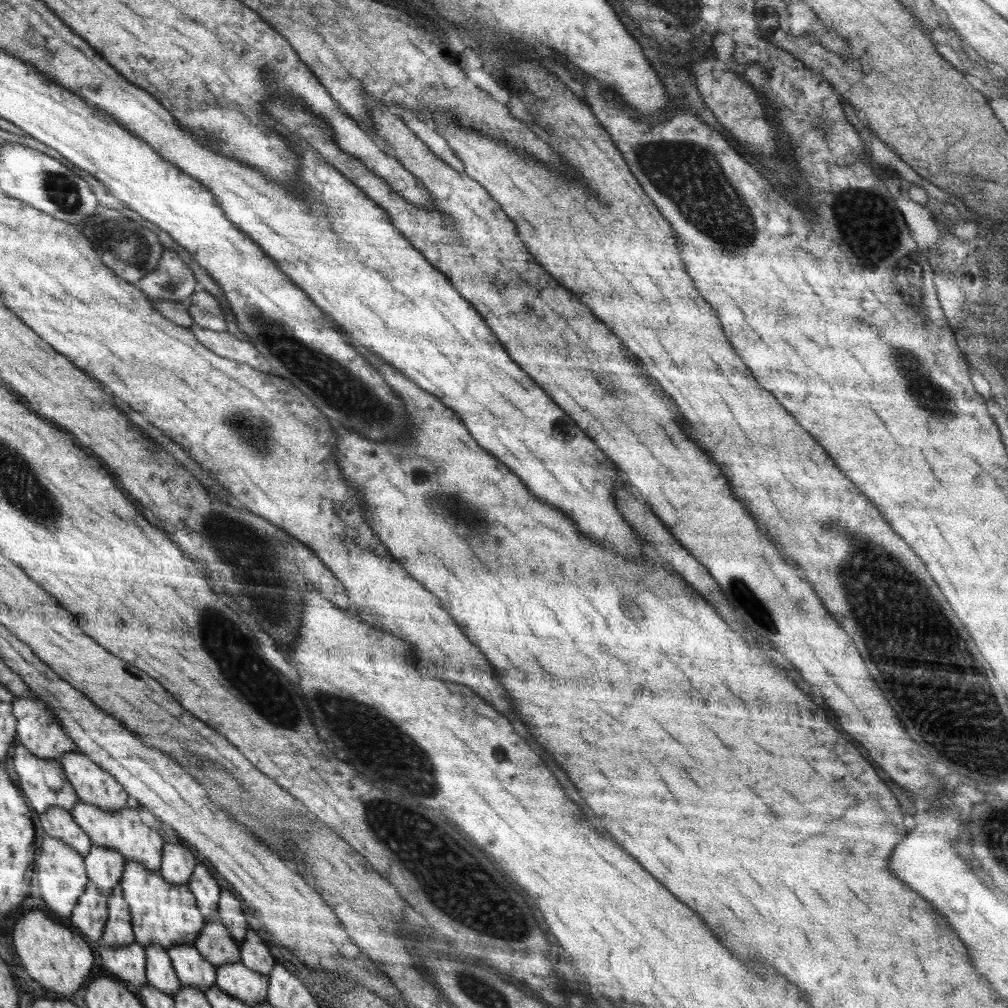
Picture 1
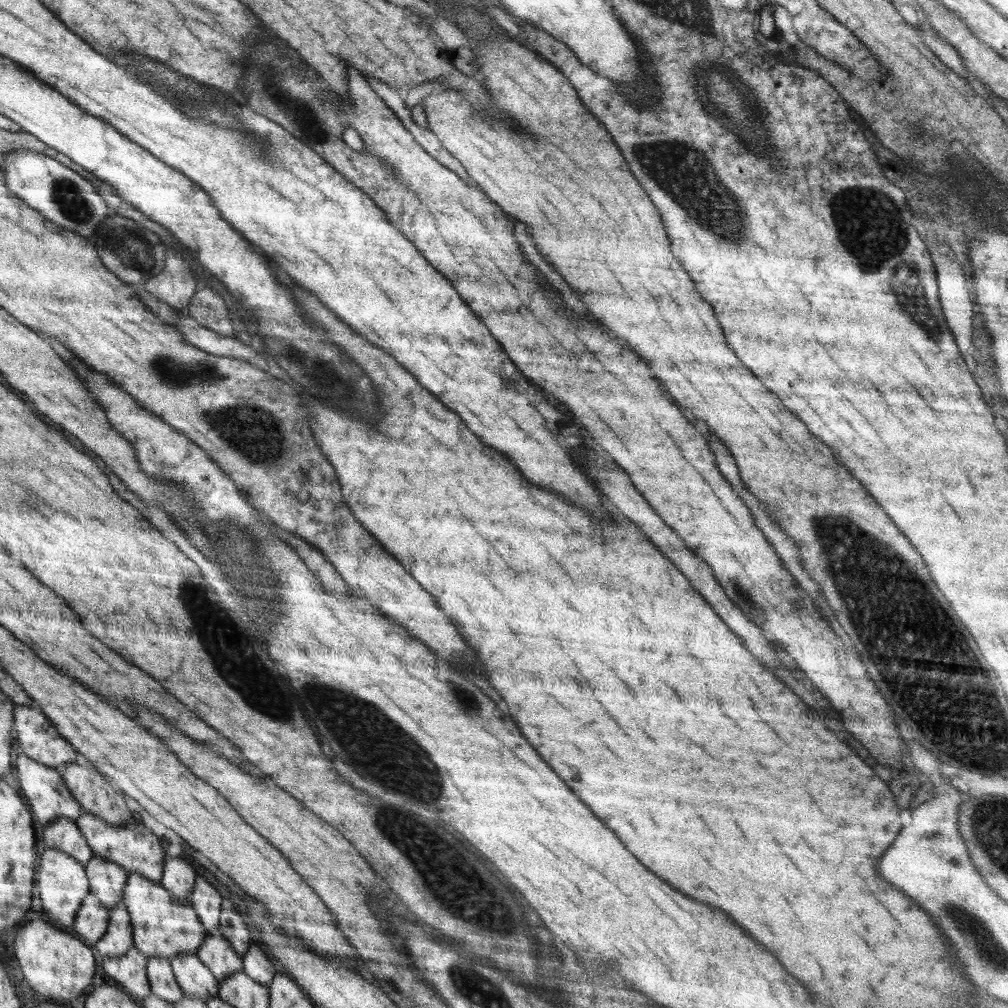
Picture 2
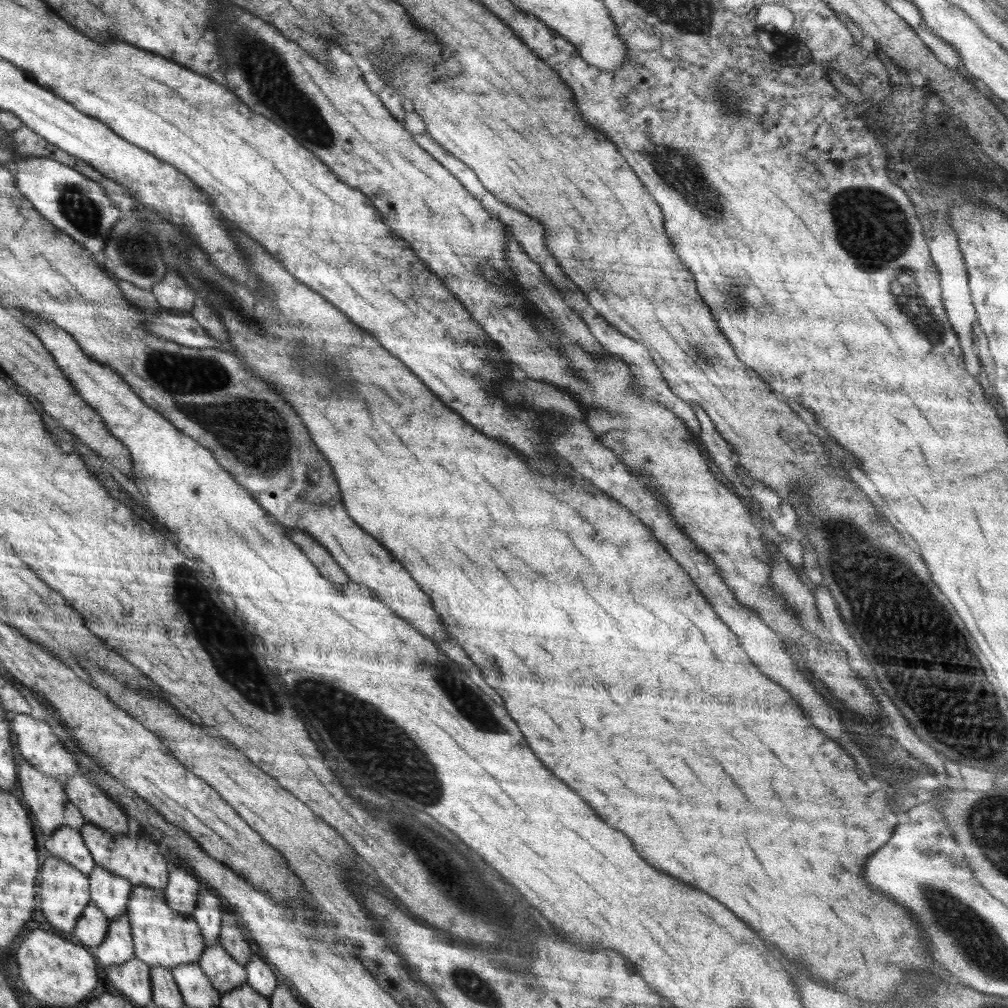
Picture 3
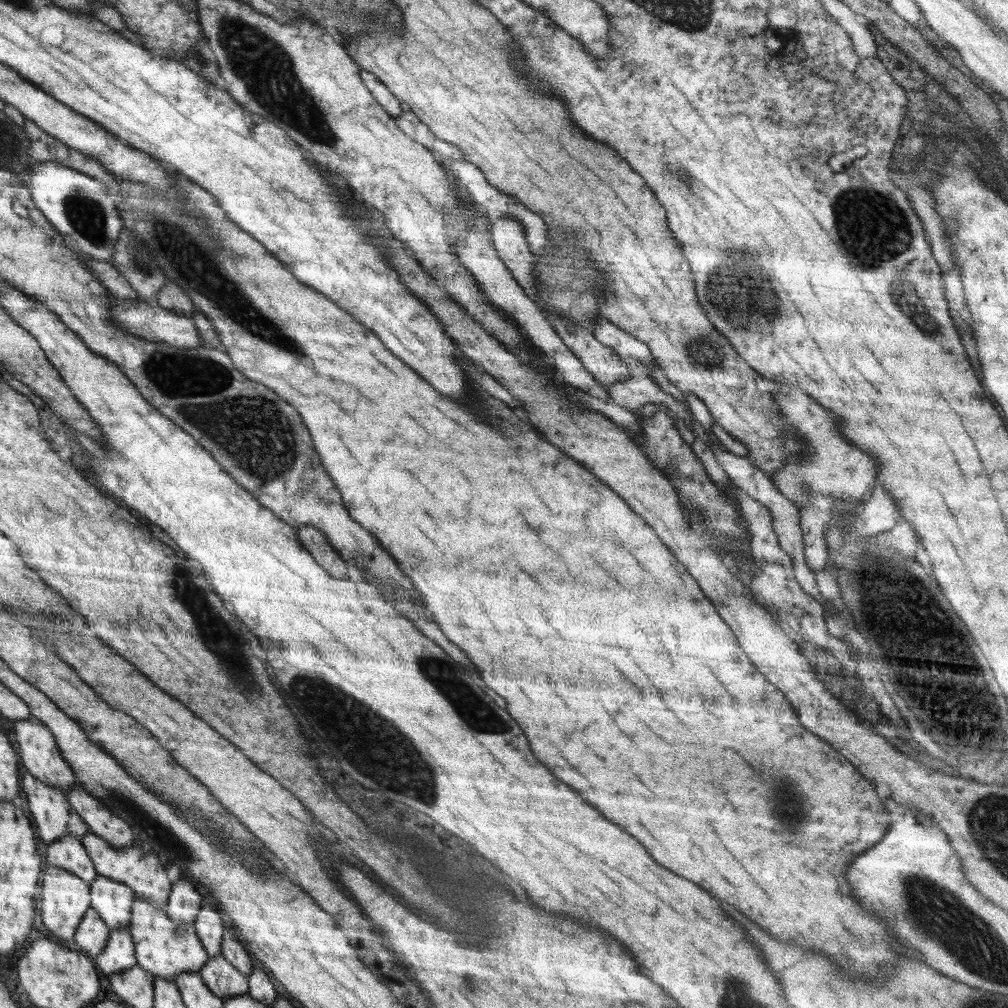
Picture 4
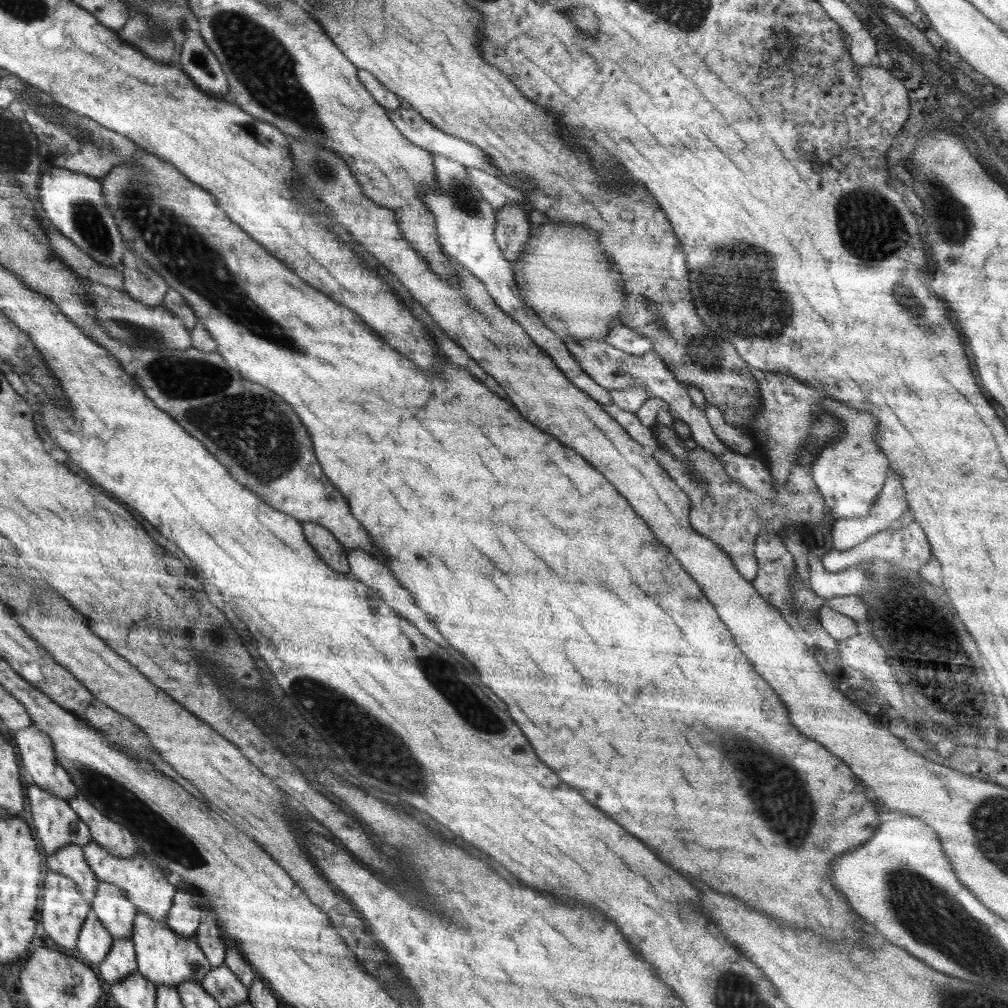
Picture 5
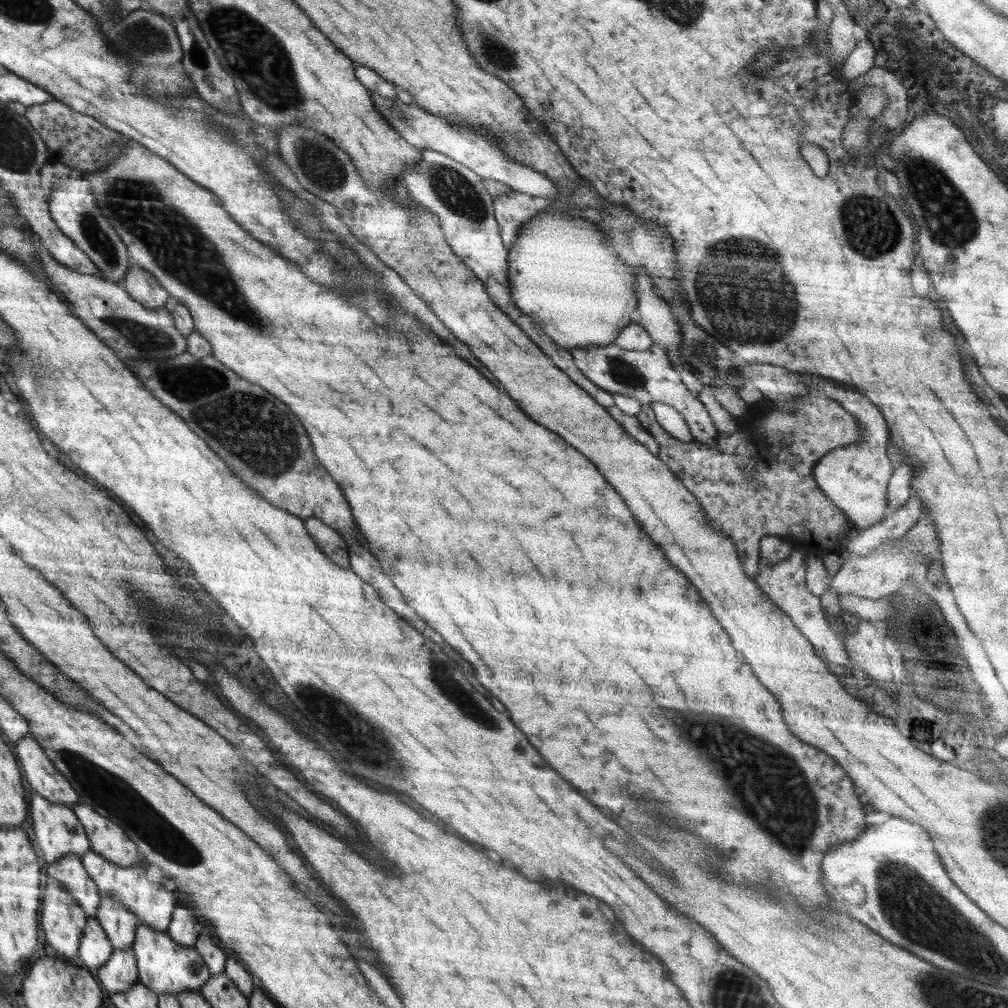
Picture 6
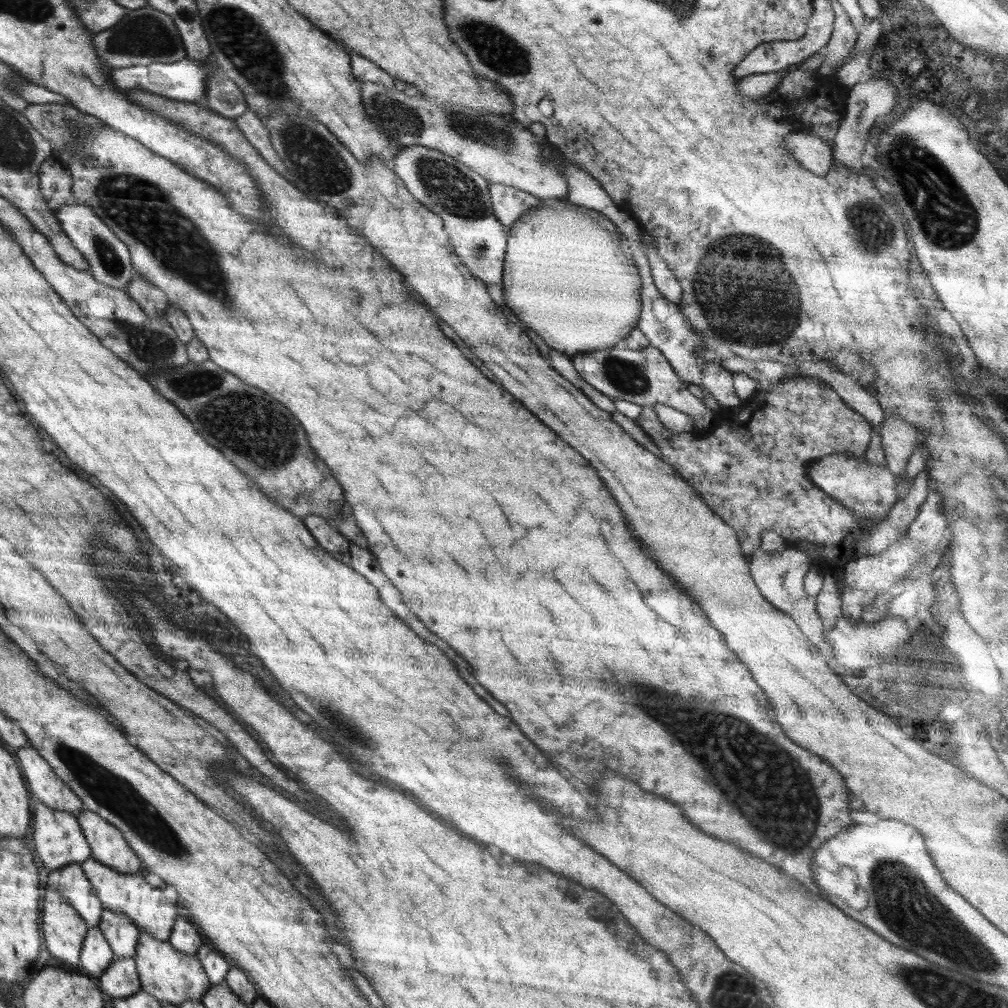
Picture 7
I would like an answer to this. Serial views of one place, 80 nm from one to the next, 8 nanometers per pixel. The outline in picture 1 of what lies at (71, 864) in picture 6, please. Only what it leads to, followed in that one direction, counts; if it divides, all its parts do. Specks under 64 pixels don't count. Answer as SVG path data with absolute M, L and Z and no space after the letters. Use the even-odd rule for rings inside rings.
M51 806L38 814L38 826L42 828L42 835L63 840L83 857L88 854L93 844L88 834L76 824L73 816L59 806Z

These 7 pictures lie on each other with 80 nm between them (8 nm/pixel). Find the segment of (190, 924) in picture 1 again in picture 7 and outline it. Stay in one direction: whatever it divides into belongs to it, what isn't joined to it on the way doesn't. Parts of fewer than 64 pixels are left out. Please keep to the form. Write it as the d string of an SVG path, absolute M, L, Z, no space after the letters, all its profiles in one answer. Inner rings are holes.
M147 932L139 934L134 959L142 990L157 998L160 1003L164 1001L179 1006L188 1001L198 1002L211 988L212 982L196 955L188 956L177 951L168 941L158 940Z

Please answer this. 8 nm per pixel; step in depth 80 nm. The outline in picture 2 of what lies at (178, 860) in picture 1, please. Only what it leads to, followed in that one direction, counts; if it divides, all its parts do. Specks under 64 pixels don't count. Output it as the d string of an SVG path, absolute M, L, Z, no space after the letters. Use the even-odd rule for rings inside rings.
M167 856L161 883L178 902L188 902L188 898L191 898L196 877L196 870L191 863L180 856Z

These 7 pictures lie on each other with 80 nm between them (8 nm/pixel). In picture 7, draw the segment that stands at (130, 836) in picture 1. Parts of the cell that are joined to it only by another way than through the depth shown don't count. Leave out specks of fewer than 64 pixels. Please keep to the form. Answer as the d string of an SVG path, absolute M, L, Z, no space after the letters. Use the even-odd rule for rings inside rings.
M92 856L81 867L105 909L127 916L133 923L137 924L140 932L147 932L158 940L167 941L170 938L177 919L176 908L162 896L162 888L156 890L154 886L150 886L142 878L142 875L121 873L102 864Z

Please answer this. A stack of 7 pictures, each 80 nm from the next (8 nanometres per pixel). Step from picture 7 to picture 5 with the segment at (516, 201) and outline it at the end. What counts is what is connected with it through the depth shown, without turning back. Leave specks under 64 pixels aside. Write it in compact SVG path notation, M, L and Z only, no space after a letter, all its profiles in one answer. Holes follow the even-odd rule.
M523 202L509 204L495 211L495 241L502 251L502 256L511 264L523 253L529 239L531 224L528 211L531 204Z

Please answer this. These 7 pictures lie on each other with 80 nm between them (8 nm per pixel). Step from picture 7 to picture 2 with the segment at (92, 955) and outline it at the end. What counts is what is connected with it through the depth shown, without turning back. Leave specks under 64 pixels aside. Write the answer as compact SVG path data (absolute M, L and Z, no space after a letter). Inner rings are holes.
M94 894L84 900L80 916L75 916L73 929L82 939L96 944L106 932L109 923L109 910Z

